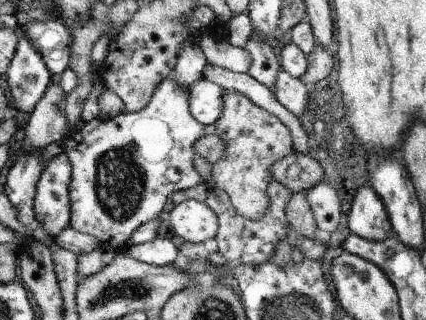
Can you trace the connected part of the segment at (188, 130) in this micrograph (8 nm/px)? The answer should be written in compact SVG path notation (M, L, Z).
M163 79L142 110L123 112L114 118L100 115L64 137L64 154L72 167L68 196L70 226L74 230L93 236L102 247L111 251L123 251L137 228L160 216L174 192L204 182L193 167L195 152L192 147L205 134L203 125L189 113L189 90L190 86L179 88L174 79Z

